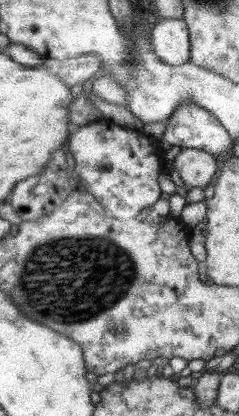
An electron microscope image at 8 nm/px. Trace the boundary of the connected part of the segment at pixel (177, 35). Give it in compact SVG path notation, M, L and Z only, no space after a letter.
M158 16L157 23L151 30L152 47L160 61L178 66L189 60L189 33L183 19Z

